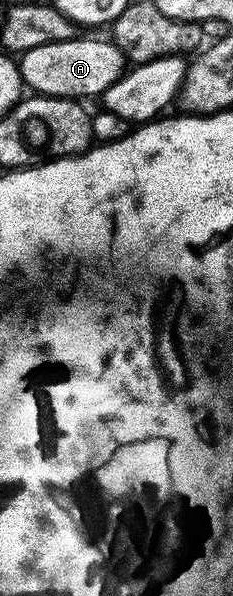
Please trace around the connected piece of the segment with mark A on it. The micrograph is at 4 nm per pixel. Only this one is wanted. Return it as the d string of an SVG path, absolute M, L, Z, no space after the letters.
M78 37L62 43L44 43L20 56L21 77L30 92L41 97L85 97L100 96L127 70L125 54L117 44L105 39Z

